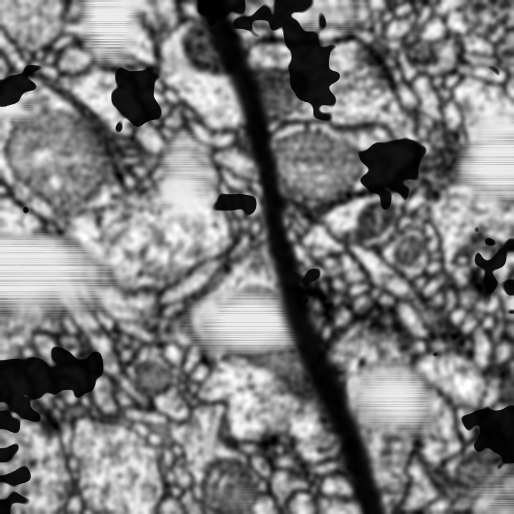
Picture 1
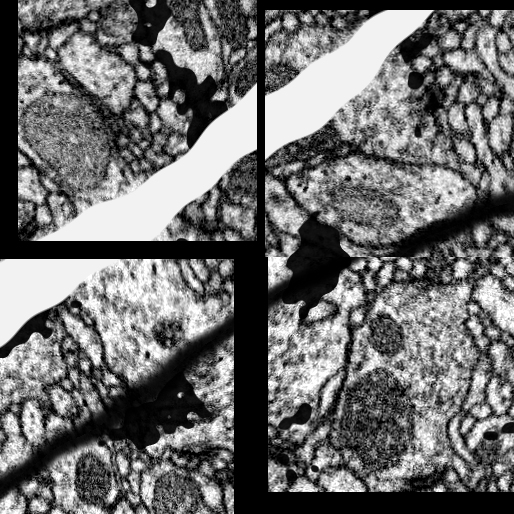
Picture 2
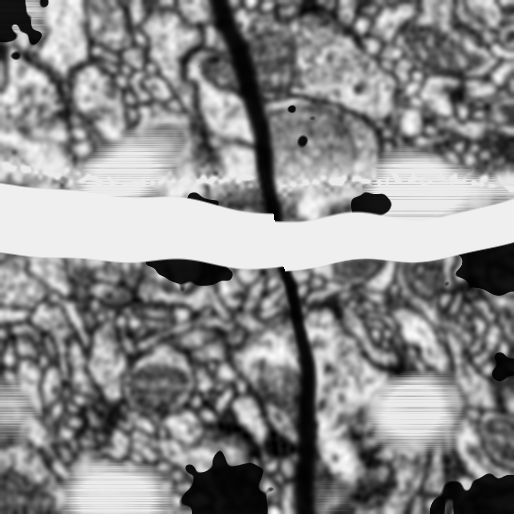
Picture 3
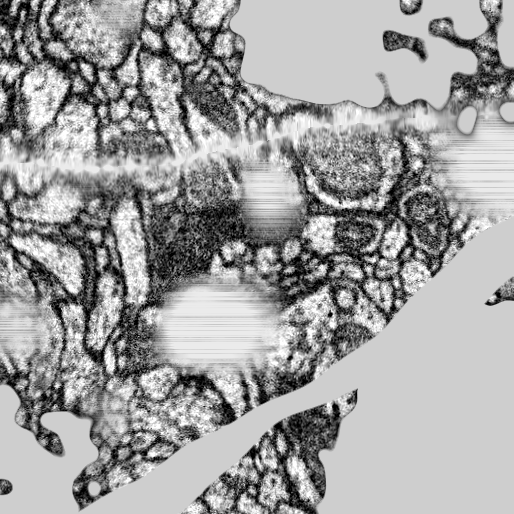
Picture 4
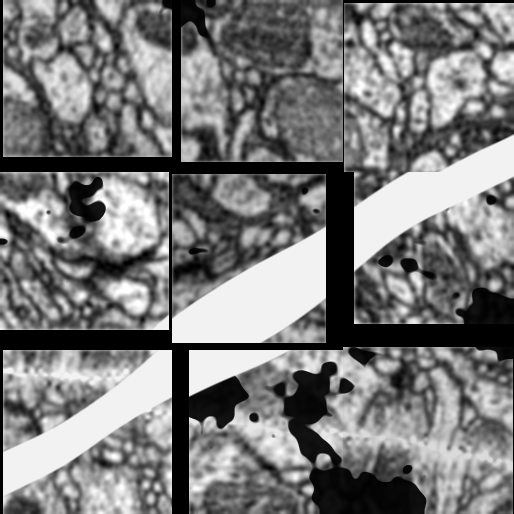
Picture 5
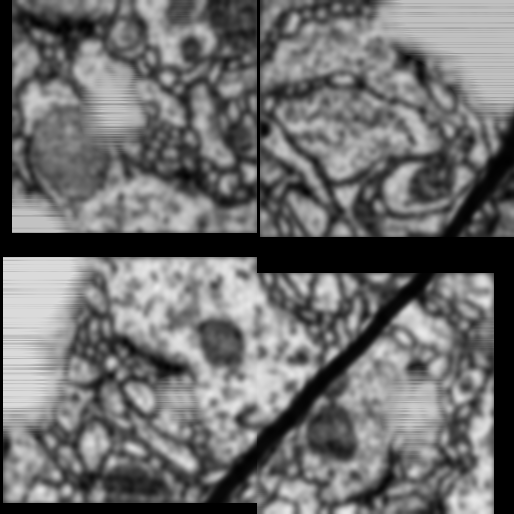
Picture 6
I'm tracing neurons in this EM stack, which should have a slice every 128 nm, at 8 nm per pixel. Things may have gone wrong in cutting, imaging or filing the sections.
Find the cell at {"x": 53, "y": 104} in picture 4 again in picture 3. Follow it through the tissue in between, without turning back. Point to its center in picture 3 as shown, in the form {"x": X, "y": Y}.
{"x": 66, "y": 48}

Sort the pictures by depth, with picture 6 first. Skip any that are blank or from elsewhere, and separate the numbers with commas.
6, 2, 1, 5, 3, 4

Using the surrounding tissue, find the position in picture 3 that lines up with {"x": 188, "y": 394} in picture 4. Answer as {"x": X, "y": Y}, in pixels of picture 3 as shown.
{"x": 222, "y": 432}

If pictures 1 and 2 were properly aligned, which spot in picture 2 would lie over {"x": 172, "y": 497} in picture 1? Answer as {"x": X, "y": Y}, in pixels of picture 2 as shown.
{"x": 124, "y": 501}

